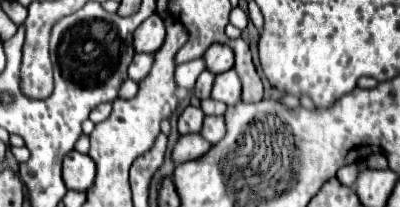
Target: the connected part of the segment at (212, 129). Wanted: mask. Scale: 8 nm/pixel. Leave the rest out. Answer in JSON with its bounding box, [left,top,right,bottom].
[200,116,226,144]

